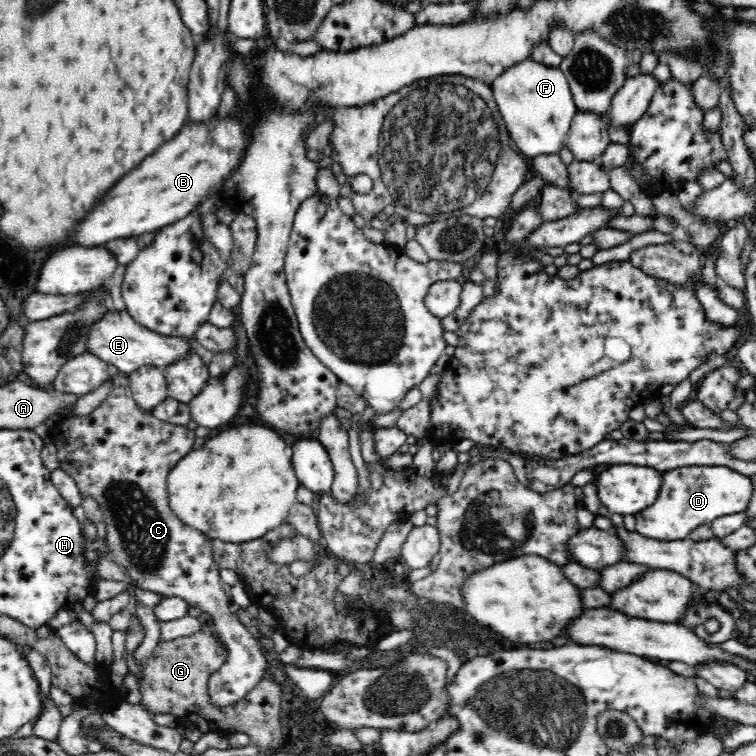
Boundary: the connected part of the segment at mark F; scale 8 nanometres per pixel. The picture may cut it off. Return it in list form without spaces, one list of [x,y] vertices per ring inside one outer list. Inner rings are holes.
[[[531,58],[524,61],[491,84],[497,109],[518,152],[530,159],[546,154],[559,154],[566,146],[569,126],[577,112],[569,80],[560,68],[546,67]]]

